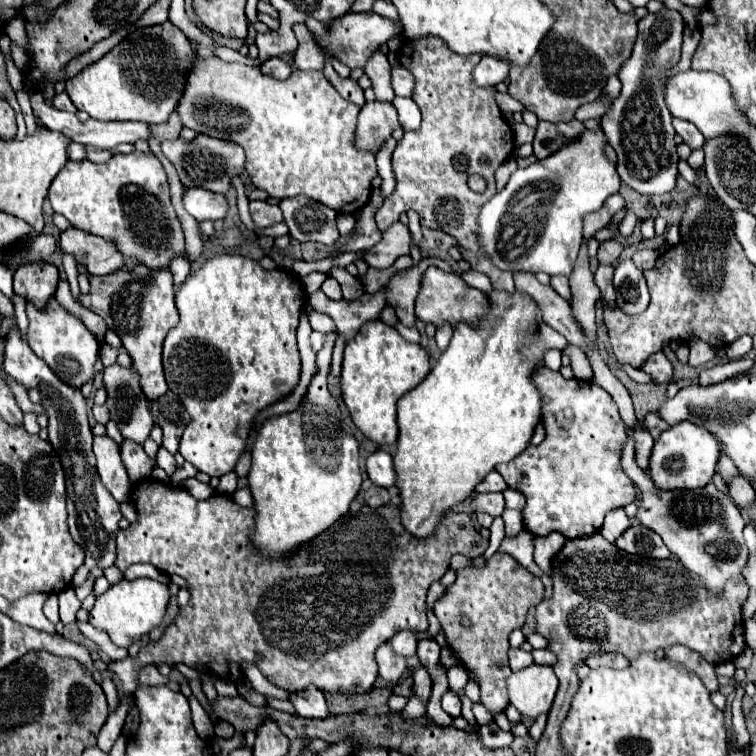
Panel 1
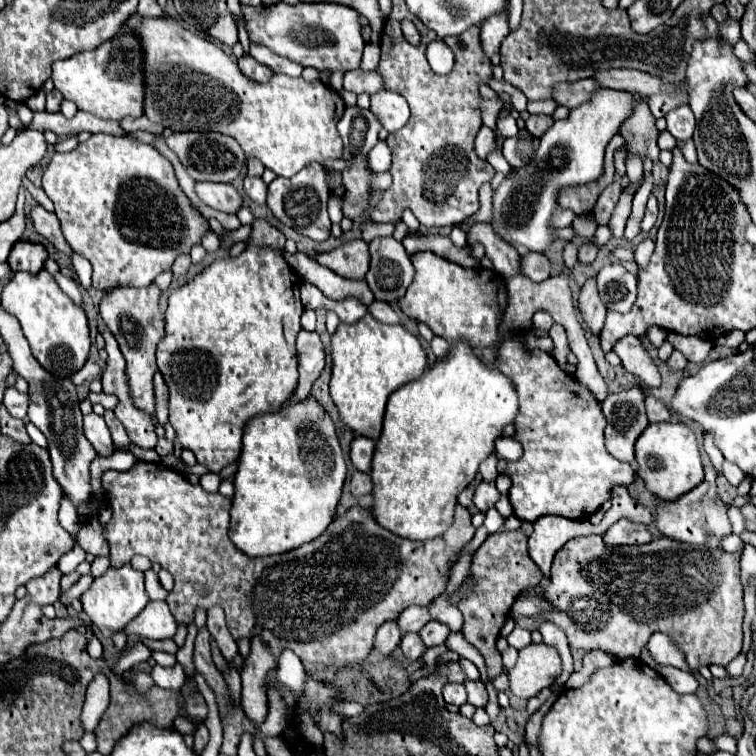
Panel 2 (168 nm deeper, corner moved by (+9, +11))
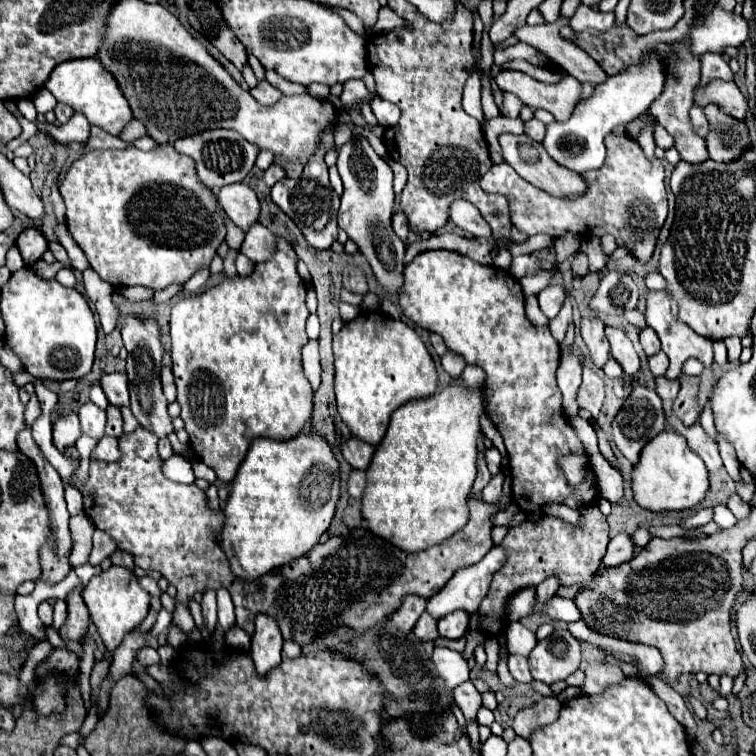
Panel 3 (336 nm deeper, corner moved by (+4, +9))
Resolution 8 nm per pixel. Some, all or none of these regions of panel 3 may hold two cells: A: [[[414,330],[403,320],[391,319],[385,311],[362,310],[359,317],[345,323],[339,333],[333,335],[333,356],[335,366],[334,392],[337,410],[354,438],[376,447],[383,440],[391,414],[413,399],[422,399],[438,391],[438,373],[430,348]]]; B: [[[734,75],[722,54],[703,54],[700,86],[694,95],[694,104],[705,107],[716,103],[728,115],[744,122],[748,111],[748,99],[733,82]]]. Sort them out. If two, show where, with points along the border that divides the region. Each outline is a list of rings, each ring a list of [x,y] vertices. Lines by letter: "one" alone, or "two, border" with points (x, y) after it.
A: one
B: two, border (732, 82), (717, 77), (710, 80), (704, 86), (699, 87)

